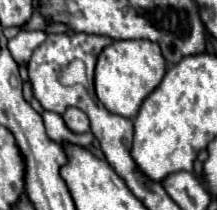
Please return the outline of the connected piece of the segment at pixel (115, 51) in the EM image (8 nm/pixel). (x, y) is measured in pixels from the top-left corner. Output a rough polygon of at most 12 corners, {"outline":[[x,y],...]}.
{"outline":[[116,40],[96,62],[96,96],[134,118],[166,74],[158,44]]}

